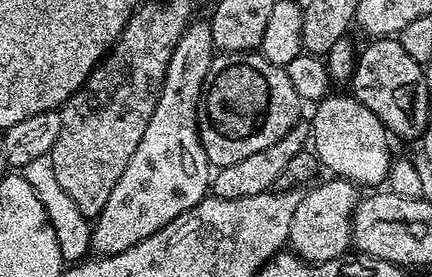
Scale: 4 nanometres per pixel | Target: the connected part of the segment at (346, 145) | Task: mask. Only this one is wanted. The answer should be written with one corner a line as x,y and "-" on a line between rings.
328,94
315,108
314,116
310,119
310,144
321,167
328,168
331,175
357,186
376,188
383,185
394,158
390,154
390,134
378,116
350,94

